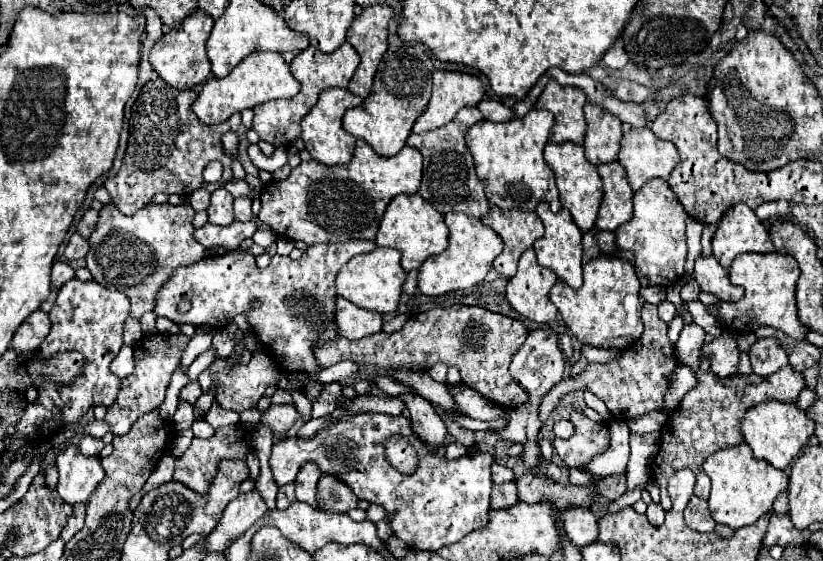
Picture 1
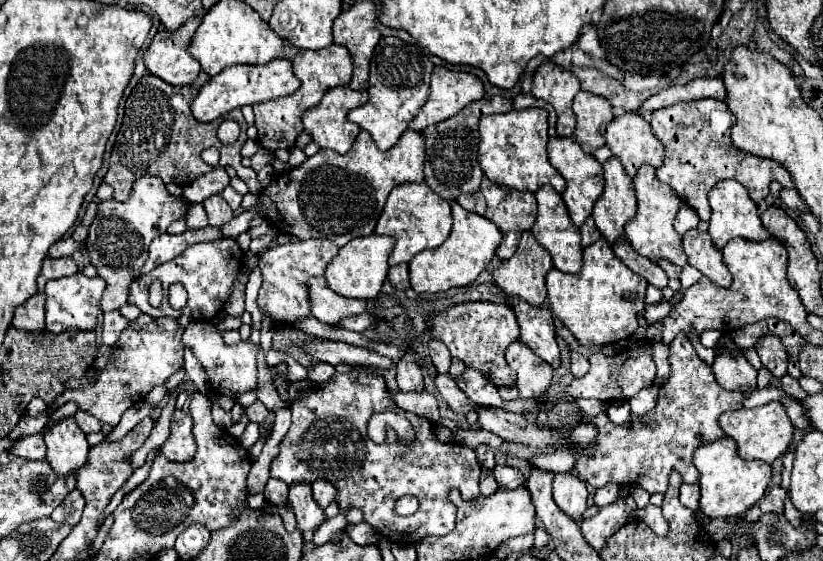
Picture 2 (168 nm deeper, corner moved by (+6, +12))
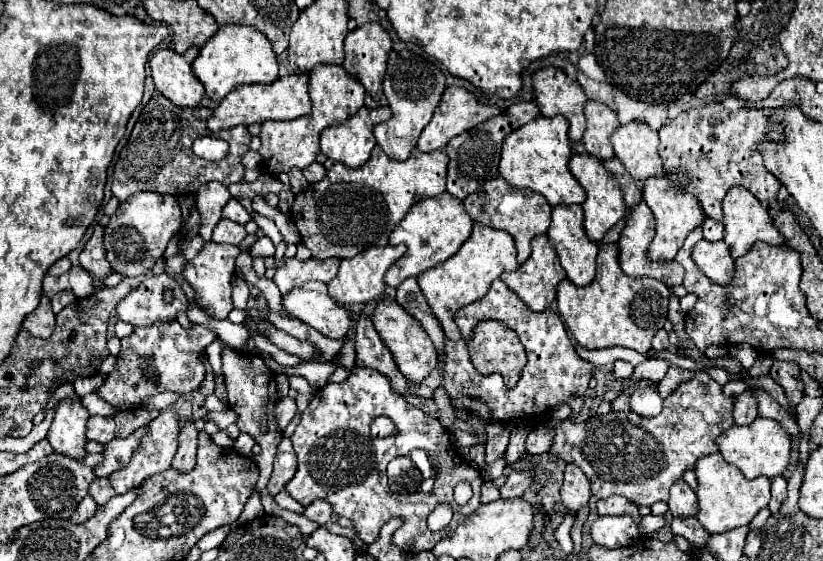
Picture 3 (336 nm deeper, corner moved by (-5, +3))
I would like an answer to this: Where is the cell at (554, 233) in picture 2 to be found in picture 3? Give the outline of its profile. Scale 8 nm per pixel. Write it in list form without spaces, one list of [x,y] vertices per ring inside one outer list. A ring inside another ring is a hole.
[[[556,205],[552,207],[552,223],[548,229],[548,239],[550,245],[554,247],[562,269],[566,271],[568,279],[574,285],[590,285],[596,273],[596,255],[598,255],[598,245],[594,241],[590,241],[584,233],[582,227],[582,207],[580,205]]]

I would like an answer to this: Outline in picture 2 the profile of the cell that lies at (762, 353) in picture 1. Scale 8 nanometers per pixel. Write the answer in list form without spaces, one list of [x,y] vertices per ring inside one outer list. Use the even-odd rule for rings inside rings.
[[[765,336],[755,344],[755,350],[763,366],[775,376],[783,378],[787,374],[787,352],[777,336]]]

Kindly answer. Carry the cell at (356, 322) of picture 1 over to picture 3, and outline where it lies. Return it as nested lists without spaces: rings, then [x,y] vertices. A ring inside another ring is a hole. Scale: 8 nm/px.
[[[318,281],[306,283],[304,287],[296,287],[292,295],[282,297],[282,303],[292,317],[304,321],[306,325],[332,339],[346,337],[354,321],[352,313],[346,307],[338,305],[328,295],[328,287]]]

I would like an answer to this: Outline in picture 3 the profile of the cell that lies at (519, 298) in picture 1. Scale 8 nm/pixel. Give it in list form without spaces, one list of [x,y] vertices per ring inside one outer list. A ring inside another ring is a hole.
[[[546,235],[532,239],[532,255],[524,265],[500,279],[532,309],[546,311],[556,299],[556,285],[566,277],[558,263],[556,251],[550,247]]]

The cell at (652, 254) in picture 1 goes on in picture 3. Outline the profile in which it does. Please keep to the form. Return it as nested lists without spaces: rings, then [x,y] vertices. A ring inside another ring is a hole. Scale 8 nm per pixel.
[[[650,177],[646,183],[644,183],[644,189],[642,189],[642,195],[644,195],[644,201],[648,203],[648,207],[652,209],[654,213],[654,219],[656,219],[656,235],[648,247],[648,259],[650,261],[672,261],[678,253],[678,249],[682,247],[686,235],[704,223],[706,215],[698,203],[698,199],[686,191],[680,191],[674,187],[674,183],[668,179],[668,177]]]

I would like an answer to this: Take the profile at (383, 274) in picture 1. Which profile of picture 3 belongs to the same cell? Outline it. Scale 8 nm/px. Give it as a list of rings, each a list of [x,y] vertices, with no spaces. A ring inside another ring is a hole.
[[[386,245],[386,247],[372,247],[368,251],[358,253],[352,259],[342,259],[338,275],[332,283],[328,283],[328,293],[332,295],[332,299],[336,299],[336,303],[340,305],[356,305],[356,303],[370,303],[376,301],[384,295],[386,289],[386,281],[384,275],[388,271],[388,267],[400,259],[406,253],[406,245]]]

